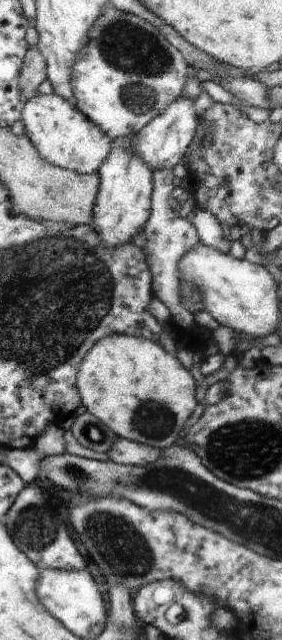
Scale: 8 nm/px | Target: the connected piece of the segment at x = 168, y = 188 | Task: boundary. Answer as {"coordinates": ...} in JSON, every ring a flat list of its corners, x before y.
{"coordinates":[[157,169,153,172,154,191,151,197,150,217,144,226,146,237,146,258,151,275,152,293,168,307,171,322,184,332,192,333,196,324,194,316,188,313,179,302,179,263,180,260,199,244,199,237,194,226,187,218,180,216,172,209,171,195,175,190,172,169]]}

